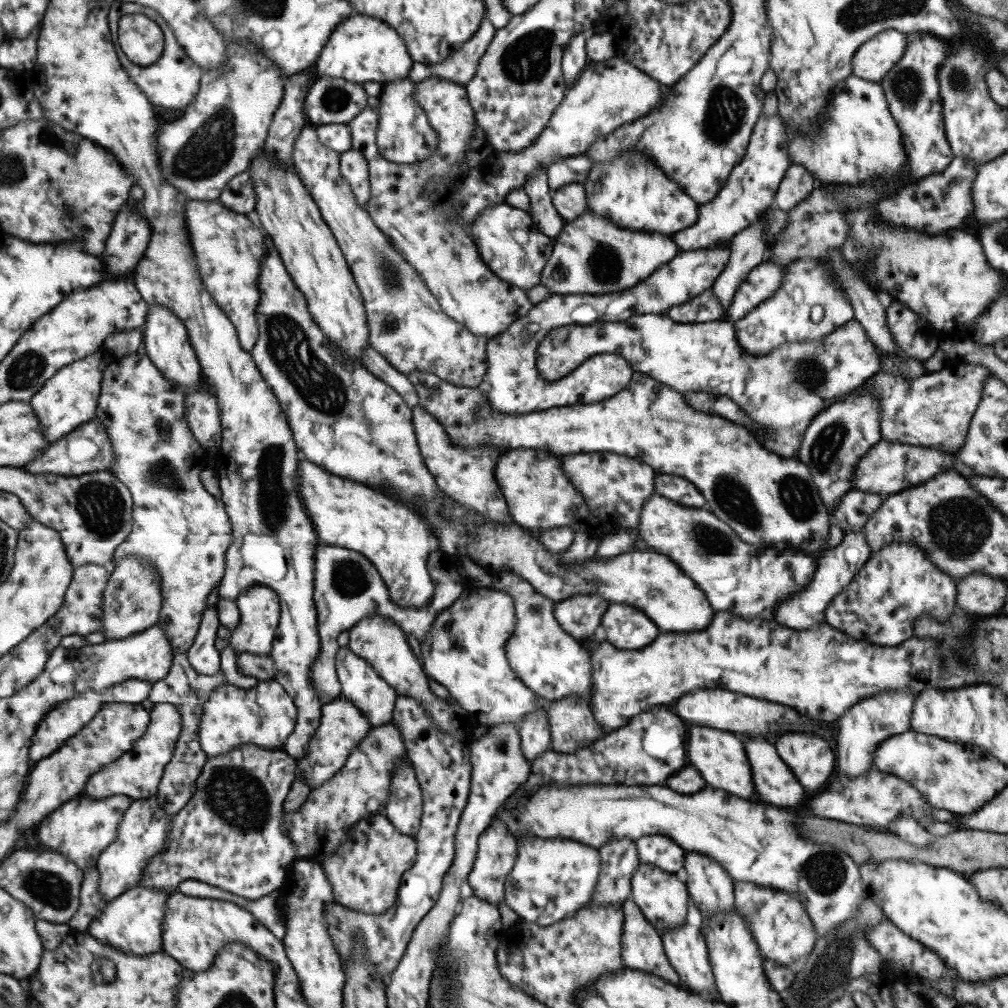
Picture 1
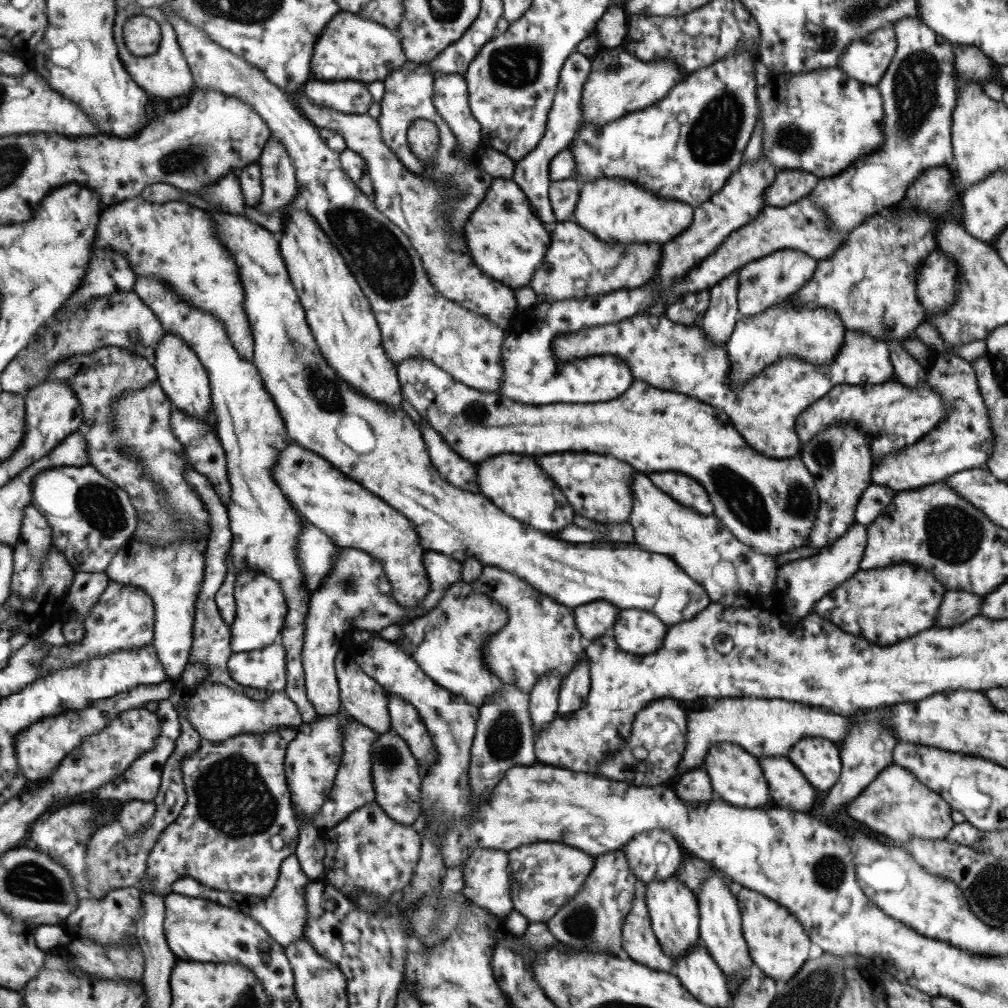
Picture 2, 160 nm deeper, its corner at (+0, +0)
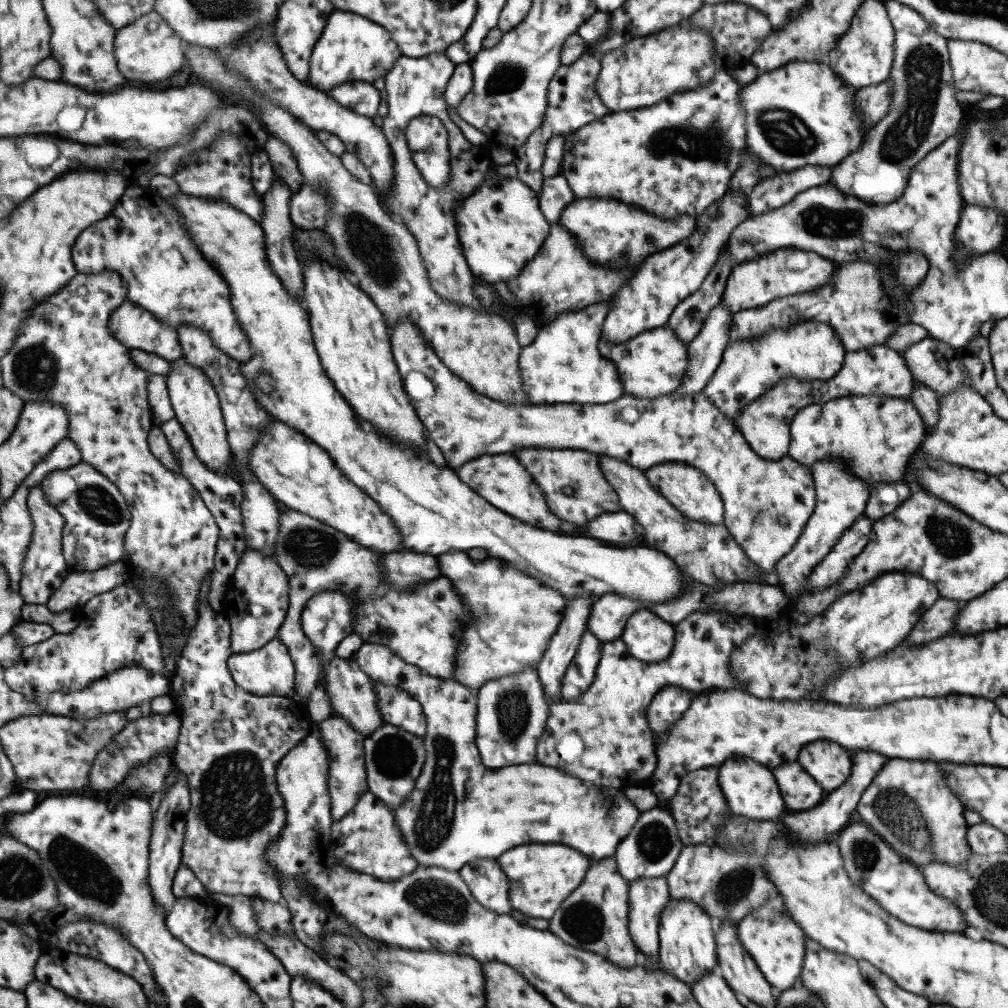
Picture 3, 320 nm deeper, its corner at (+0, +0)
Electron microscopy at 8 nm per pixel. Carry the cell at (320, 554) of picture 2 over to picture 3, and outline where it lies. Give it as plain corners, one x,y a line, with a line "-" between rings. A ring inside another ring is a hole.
284,508
284,517
281,518
279,542
275,546
274,556
288,574
290,580
290,609
284,625
280,628
278,638
281,639
290,650
296,666
296,692
307,702
312,692
316,691
317,674
317,646
305,634
302,626
302,614
305,605
311,601
317,593
325,590
339,591
346,596
354,598
354,623
352,632
359,635
362,642
381,644
386,646
395,656
403,662
416,666
421,672
432,677
442,679
453,678
454,654
459,640
459,634
463,630
463,624
467,618
471,618
459,604
459,598
455,596
456,590
447,578
441,576
433,582
419,582
415,588
409,590
395,590
389,583
382,579
380,558
383,554
361,546
361,543
347,540
345,534
337,532
333,527
321,524
309,514

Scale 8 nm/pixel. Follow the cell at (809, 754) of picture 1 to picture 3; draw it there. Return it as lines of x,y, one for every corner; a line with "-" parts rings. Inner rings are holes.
814,741
799,751
797,762
823,788
835,790
850,775
850,751
831,741

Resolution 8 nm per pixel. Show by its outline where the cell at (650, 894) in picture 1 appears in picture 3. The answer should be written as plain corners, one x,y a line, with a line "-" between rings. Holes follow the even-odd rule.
670,898
658,923
658,961
665,973
691,986
702,974
717,971
714,923
700,906
685,898

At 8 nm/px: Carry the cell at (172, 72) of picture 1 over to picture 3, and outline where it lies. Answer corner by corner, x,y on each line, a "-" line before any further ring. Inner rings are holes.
156,10
138,18
116,34
116,57
120,71
131,80
165,82
185,66
185,43

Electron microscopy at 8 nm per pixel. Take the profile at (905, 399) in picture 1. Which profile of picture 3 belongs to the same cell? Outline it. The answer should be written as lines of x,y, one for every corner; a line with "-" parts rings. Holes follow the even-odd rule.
848,394
829,399
820,405
813,403
804,406
793,415
789,432
787,455
809,470
809,473
811,473
812,465
818,460
832,459
840,462
848,472
860,478
869,487
877,482
901,480
901,474
908,464
909,456
912,456
926,436
920,414
909,398
891,398
883,394

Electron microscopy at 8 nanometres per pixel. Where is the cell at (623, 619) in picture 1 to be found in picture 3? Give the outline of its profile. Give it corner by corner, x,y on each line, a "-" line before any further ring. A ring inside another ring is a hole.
641,609
625,620
619,639
633,658
643,662
661,662
671,654
674,628
655,613

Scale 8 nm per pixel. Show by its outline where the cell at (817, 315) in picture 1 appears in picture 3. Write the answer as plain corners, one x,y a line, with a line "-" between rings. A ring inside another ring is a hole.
799,322
787,328
767,330
762,336
747,338
726,345
721,362
701,390
729,420
758,396
765,394
783,378
793,377
799,381
825,381
833,378
840,370
845,350
833,329
824,322

